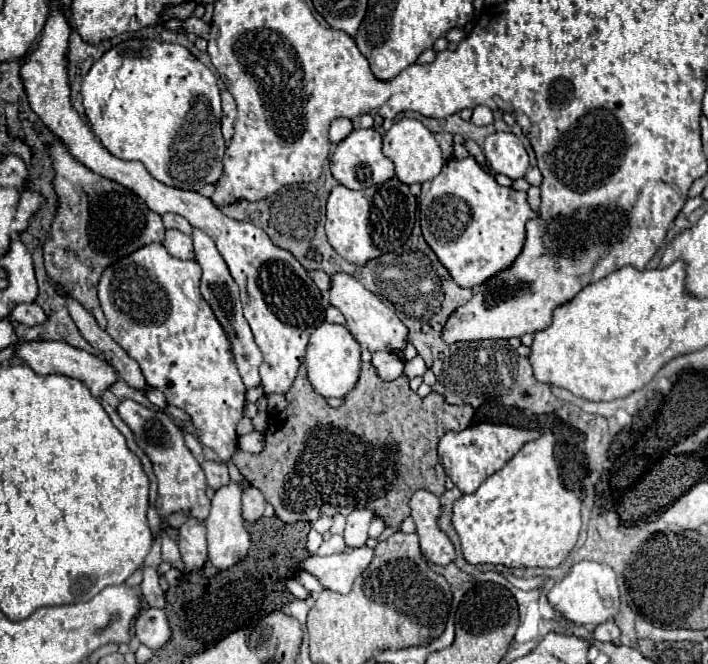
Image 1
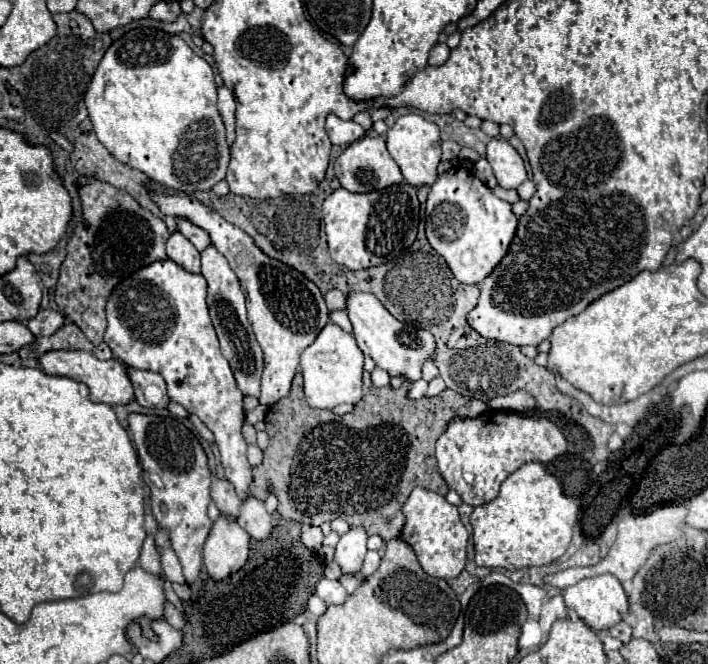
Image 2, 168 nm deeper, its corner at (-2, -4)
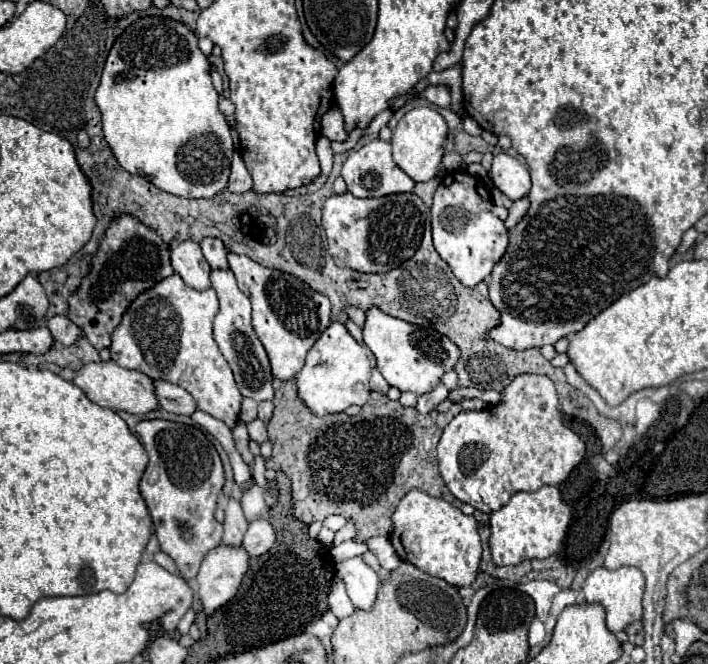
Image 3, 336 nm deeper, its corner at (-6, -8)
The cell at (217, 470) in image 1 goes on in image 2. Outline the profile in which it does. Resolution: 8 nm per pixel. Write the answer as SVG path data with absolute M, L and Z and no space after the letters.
M216 478L210 486L210 492L212 492L212 500L216 502L218 510L222 514L228 514L228 516L238 516L238 508L242 504L242 500L238 498L234 486L228 482L228 480L220 480Z

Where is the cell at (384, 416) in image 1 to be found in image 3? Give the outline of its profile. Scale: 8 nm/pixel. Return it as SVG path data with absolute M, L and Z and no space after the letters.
M290 378L290 380L274 380L274 392L276 392L276 394L274 394L274 400L272 400L272 402L274 402L274 414L272 414L270 422L268 422L268 436L270 436L270 442L272 442L272 458L266 460L266 468L280 470L280 472L284 472L284 474L290 478L290 482L292 482L292 498L294 498L294 516L296 516L298 520L302 520L302 522L306 522L306 524L312 524L312 522L316 522L316 520L322 522L322 520L324 520L326 516L330 516L330 514L342 514L342 516L354 520L354 524L356 524L356 528L358 528L356 542L364 542L366 538L372 538L372 536L388 536L388 534L390 534L390 512L394 512L394 508L398 506L398 500L400 500L406 492L410 492L412 488L418 488L418 490L422 490L422 492L426 492L426 494L430 494L430 496L446 498L446 500L448 500L450 504L454 504L456 508L462 508L462 502L456 500L456 498L448 492L448 488L446 488L446 484L444 484L444 480L442 480L442 476L440 476L440 472L438 472L436 446L438 446L438 440L440 440L440 434L442 434L444 426L446 426L458 412L462 412L462 410L482 410L482 408L486 406L482 400L472 398L472 400L464 400L464 402L460 402L460 404L454 404L454 402L450 402L450 400L446 398L444 402L440 402L440 406L438 406L434 412L430 412L430 414L420 414L416 408L404 408L400 402L392 402L386 394L372 392L368 404L362 408L362 412L360 412L358 416L348 416L348 414L344 414L344 412L342 412L342 414L330 414L330 416L314 416L314 414L302 404L302 400L298 400L296 378Z

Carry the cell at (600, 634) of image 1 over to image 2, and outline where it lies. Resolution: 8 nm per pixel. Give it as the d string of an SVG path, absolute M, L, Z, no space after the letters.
M618 622L618 624L614 624L610 630L610 636L614 636L614 638L618 638L620 642L630 642L630 638L632 638L632 628L626 624L626 622Z

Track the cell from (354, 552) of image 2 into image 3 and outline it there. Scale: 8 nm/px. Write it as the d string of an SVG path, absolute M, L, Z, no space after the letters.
M360 556L336 564L336 576L344 580L346 592L356 608L370 610L374 606L380 578Z

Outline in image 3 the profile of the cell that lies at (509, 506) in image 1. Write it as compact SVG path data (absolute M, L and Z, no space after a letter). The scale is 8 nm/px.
M542 486L536 492L514 494L504 508L490 514L490 548L494 562L498 566L508 566L556 554L564 544L571 519L571 508L560 498L556 486Z

